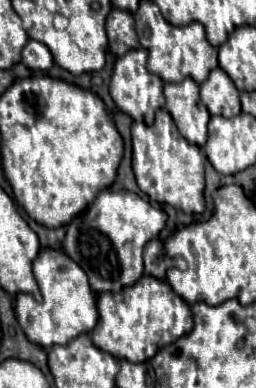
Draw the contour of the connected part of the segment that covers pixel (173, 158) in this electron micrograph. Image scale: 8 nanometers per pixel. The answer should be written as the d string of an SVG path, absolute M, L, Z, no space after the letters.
M165 109L155 113L155 123L151 127L133 123L133 165L137 185L151 201L167 203L193 215L205 211L205 157L197 145L191 145L179 135Z

